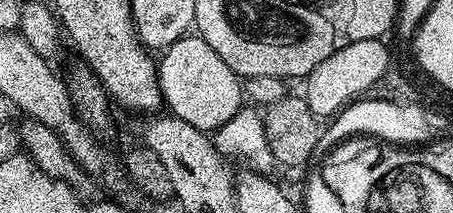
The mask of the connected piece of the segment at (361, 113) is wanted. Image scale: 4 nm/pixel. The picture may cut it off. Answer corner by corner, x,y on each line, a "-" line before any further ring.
359,100
348,107
342,107
332,116
329,128
322,130
315,144
312,158
324,160
325,156
337,146
354,137
374,137
378,135
381,141
396,141
401,145
425,145
433,135
433,123
424,115
424,110
413,105
402,105
400,102
387,100

